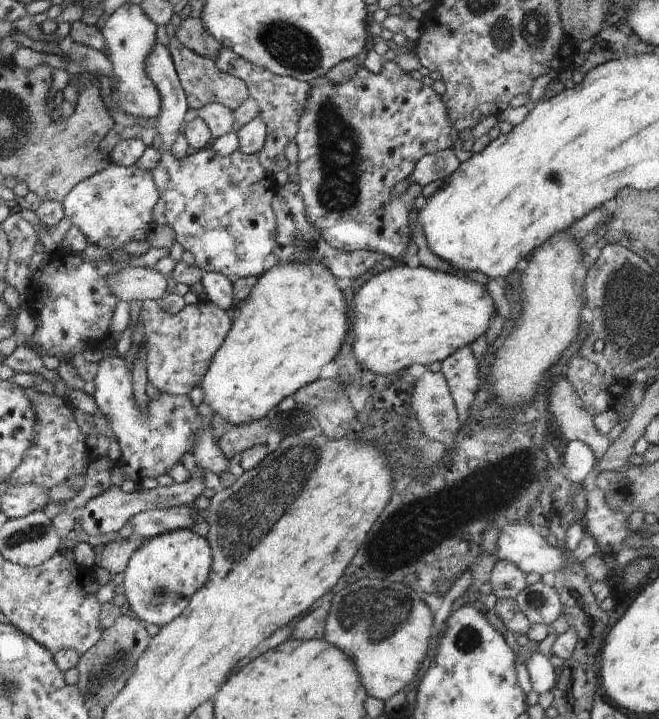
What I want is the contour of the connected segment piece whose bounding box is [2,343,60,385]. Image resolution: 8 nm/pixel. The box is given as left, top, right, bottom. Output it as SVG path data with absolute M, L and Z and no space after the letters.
M25 343L16 347L16 350L7 356L2 362L9 366L12 370L26 373L39 374L47 381L51 382L53 385L59 377L58 370L48 369L41 357L36 351L27 347Z

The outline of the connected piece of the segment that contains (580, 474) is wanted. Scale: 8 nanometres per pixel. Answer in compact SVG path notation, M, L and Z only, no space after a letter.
M567 441L562 452L562 464L565 475L570 482L582 483L590 474L596 460L592 449L584 441Z

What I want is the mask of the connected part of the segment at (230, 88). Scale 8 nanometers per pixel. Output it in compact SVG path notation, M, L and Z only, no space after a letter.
M169 36L169 38L167 47L169 48L175 71L184 89L187 105L190 109L198 110L210 103L220 103L226 106L226 108L234 110L242 104L242 101L249 97L248 87L241 78L221 71L212 59L203 57L197 52L186 48L176 36L172 38Z

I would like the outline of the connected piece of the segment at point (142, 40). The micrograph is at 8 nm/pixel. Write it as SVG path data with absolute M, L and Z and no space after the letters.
M124 3L116 9L100 29L108 47L108 52L104 49L104 54L110 59L113 73L118 80L118 90L112 92L112 100L124 114L156 118L161 113L161 96L144 70L146 57L157 38L156 29L157 27L142 11L142 7L131 3Z

